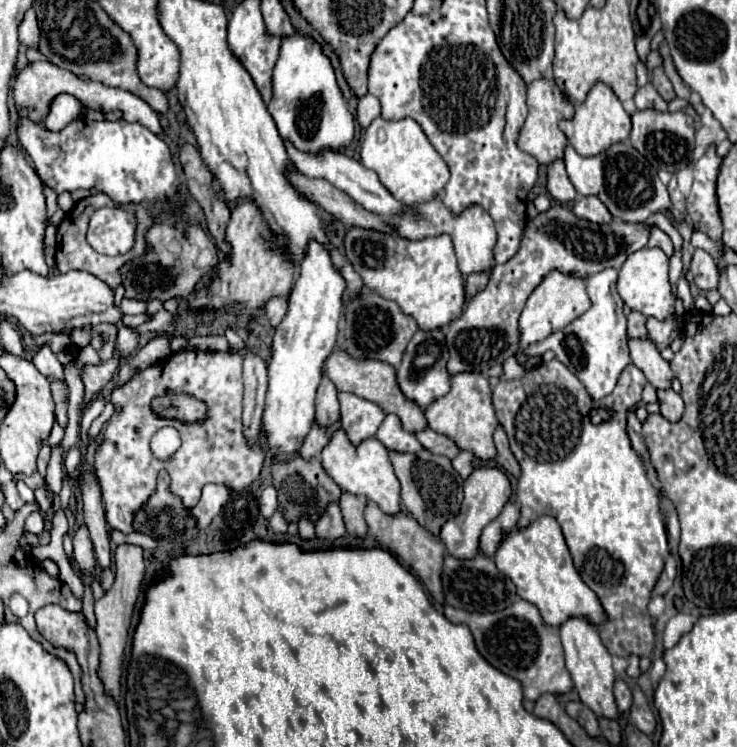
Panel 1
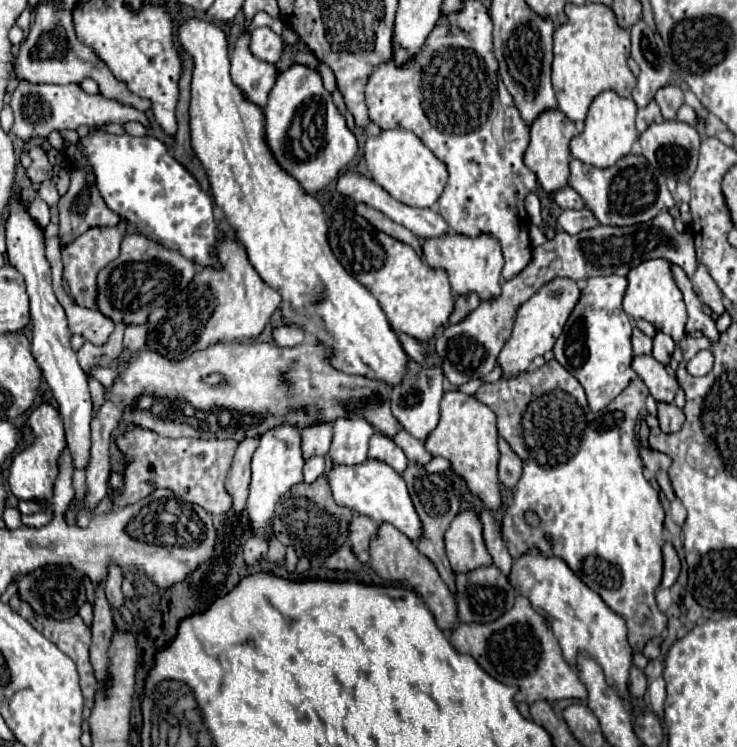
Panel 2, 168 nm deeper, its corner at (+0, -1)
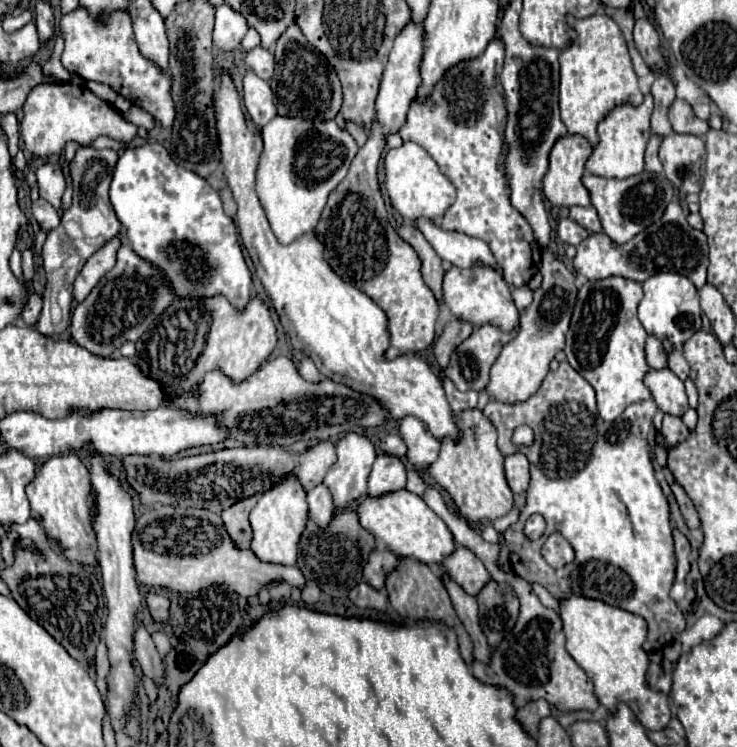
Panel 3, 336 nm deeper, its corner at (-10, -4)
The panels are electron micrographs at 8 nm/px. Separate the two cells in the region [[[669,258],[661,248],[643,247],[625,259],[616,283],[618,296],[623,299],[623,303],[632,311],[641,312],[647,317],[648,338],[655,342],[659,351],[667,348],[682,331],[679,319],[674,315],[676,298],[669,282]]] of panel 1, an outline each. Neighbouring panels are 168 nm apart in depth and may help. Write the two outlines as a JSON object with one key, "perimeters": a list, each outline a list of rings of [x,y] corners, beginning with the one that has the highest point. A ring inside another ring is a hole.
{"perimeters":[[[[643,247],[625,259],[619,270],[616,288],[618,296],[632,311],[641,312],[645,317],[654,317],[657,320],[665,320],[674,315],[676,298],[669,282],[669,258],[661,248]]],[[[670,315],[669,318],[665,318],[665,320],[647,317],[646,328],[648,338],[655,342],[659,351],[663,351],[664,348],[667,348],[682,331],[679,325],[679,319],[676,315]]]]}

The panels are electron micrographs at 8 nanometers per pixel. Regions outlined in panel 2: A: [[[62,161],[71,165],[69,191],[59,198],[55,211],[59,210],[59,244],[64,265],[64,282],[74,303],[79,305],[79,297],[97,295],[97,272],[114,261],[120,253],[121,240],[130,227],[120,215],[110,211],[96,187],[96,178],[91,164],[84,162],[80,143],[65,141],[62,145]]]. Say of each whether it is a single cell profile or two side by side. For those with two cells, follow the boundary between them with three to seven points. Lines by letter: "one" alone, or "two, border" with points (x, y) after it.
A: two, border (122, 220), (114, 226), (94, 226), (79, 234), (62, 250)

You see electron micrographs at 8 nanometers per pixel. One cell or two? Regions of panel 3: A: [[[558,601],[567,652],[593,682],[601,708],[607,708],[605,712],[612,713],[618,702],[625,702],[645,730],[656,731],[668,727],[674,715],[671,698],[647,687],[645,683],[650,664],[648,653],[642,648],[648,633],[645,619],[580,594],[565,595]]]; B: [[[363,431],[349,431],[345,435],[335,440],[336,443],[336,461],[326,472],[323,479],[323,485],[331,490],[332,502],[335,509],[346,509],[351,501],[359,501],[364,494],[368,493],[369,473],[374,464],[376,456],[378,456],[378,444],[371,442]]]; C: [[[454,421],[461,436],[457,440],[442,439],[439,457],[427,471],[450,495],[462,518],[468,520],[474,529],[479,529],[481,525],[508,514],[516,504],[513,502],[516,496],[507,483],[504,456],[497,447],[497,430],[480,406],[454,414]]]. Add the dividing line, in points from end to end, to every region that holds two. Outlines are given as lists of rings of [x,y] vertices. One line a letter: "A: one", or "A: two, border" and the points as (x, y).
A: one
B: one
C: one

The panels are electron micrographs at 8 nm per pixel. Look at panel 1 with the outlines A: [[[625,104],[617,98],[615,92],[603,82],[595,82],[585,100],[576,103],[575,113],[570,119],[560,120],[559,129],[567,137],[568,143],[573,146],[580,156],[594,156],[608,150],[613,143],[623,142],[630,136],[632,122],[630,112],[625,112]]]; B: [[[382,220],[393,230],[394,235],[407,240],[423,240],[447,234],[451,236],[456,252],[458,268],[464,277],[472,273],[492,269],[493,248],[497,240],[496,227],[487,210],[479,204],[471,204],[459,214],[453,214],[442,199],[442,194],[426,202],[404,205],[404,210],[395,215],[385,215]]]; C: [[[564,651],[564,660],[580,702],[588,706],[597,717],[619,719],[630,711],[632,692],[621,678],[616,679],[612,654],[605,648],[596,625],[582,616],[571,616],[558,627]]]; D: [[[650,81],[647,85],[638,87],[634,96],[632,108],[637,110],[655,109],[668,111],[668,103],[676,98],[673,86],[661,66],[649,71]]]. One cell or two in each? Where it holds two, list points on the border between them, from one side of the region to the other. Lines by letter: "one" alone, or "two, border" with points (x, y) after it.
A: one
B: one
C: two, border (616, 679), (613, 683), (613, 696), (620, 714)
D: two, border (649, 81), (657, 91), (668, 102)

